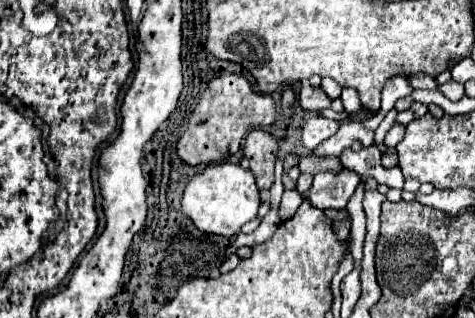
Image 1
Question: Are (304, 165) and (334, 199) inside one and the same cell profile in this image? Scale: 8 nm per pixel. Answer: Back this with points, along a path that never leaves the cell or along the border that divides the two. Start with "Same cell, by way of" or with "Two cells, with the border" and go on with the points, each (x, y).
Two cells, with the border (314, 177), (317, 174), (320, 174), (321, 172), (332, 172), (333, 174), (340, 174), (341, 172), (343, 172), (343, 170), (346, 169)

